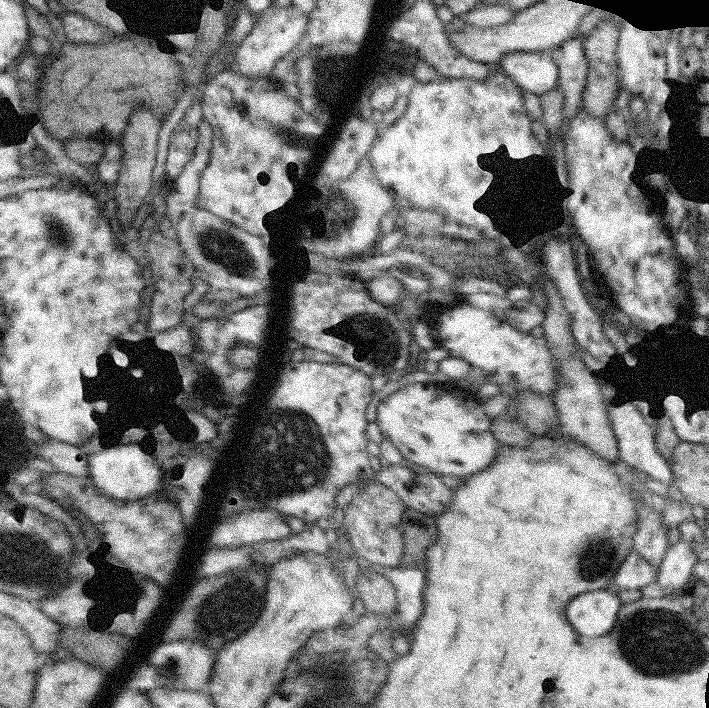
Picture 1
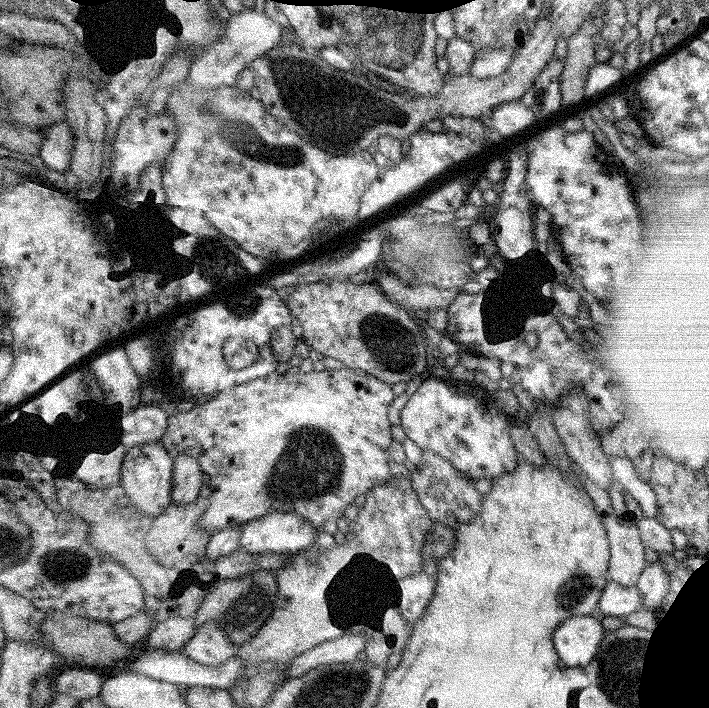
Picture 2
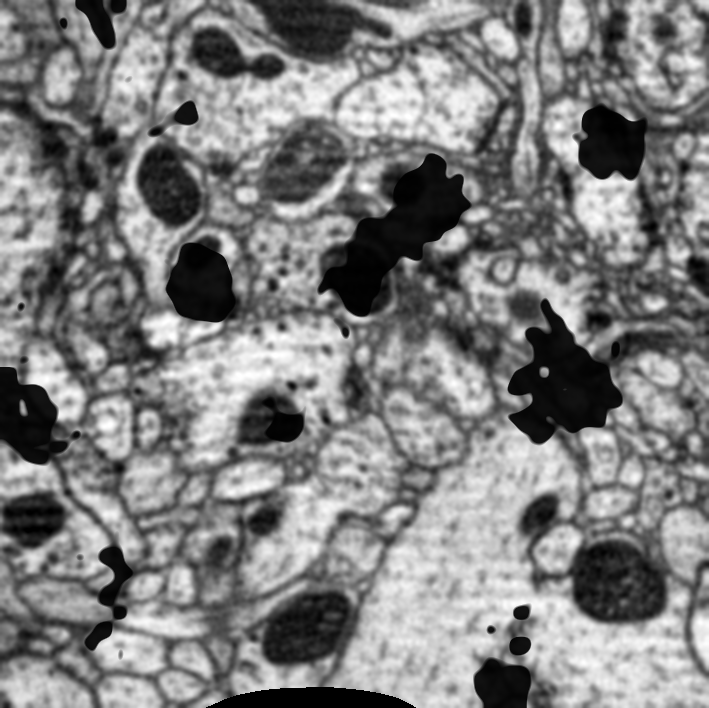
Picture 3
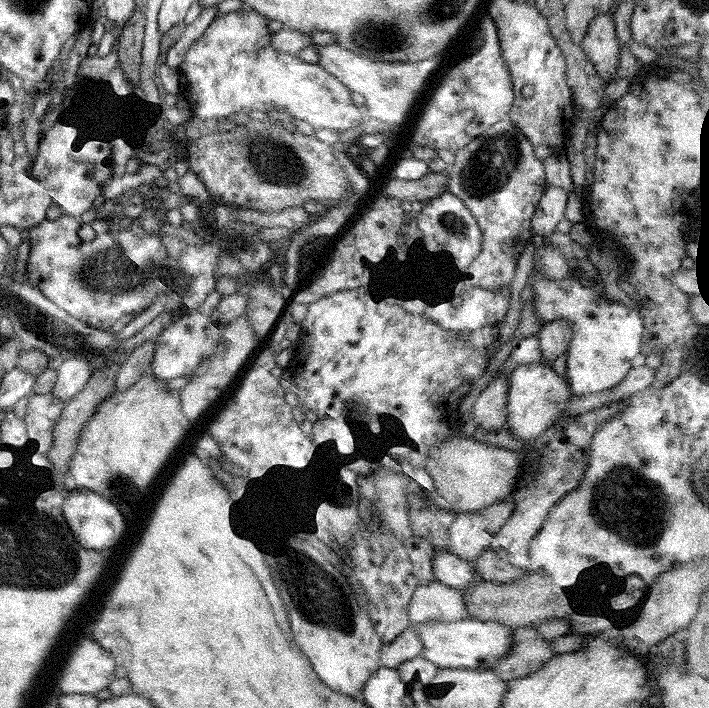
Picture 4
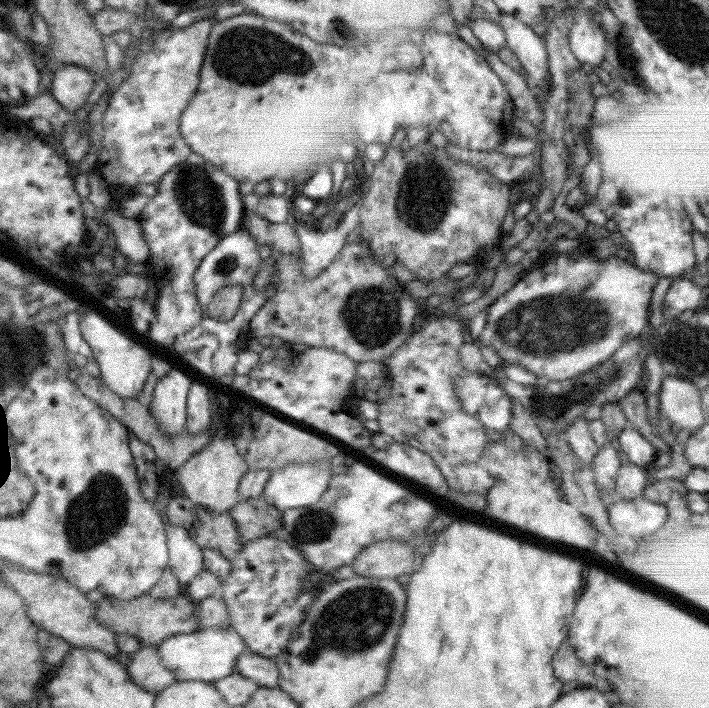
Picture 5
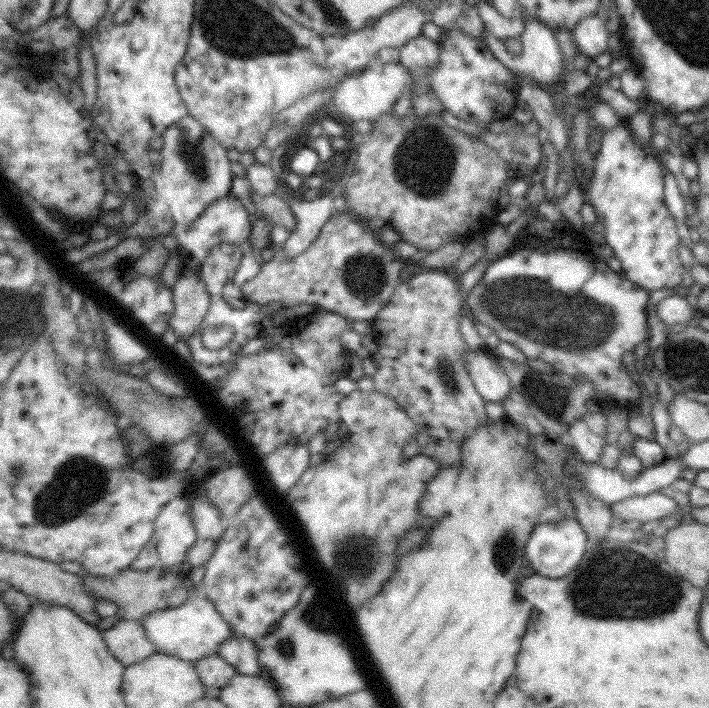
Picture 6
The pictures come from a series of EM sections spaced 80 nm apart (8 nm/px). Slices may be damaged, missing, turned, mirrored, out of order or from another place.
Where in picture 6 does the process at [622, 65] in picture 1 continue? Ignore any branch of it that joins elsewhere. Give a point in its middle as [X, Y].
[591, 36]

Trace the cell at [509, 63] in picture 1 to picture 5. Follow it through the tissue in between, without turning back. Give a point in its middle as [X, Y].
[521, 38]

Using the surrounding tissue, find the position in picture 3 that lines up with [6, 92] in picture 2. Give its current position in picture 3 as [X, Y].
[9, 27]

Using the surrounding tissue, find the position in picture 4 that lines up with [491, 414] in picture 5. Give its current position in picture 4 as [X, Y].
[167, 364]

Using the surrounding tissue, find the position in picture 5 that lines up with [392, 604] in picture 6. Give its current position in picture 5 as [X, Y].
[450, 567]

